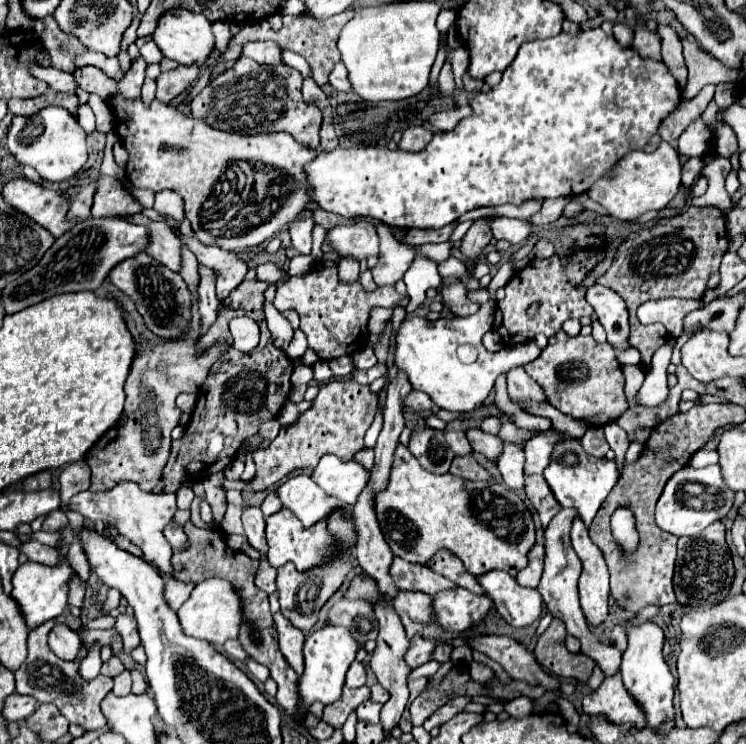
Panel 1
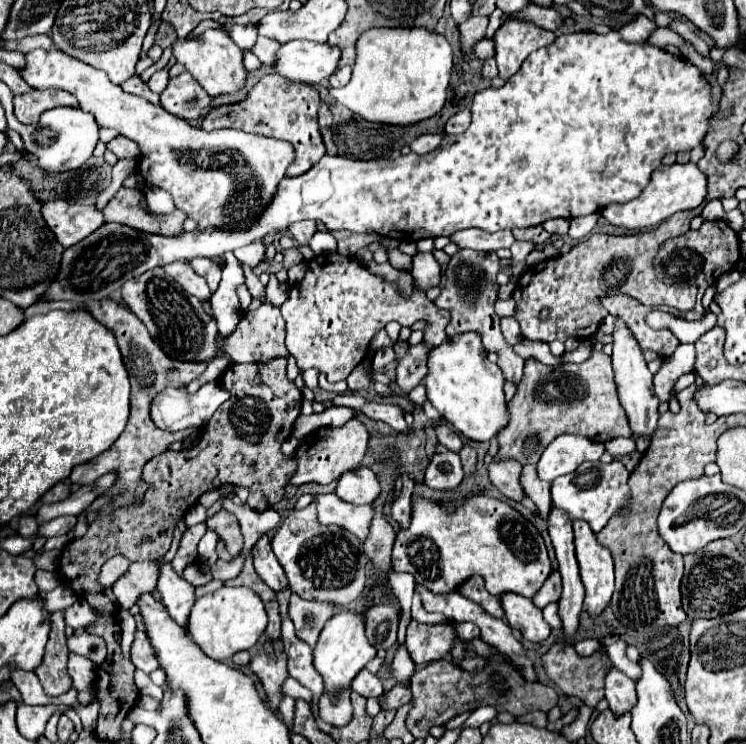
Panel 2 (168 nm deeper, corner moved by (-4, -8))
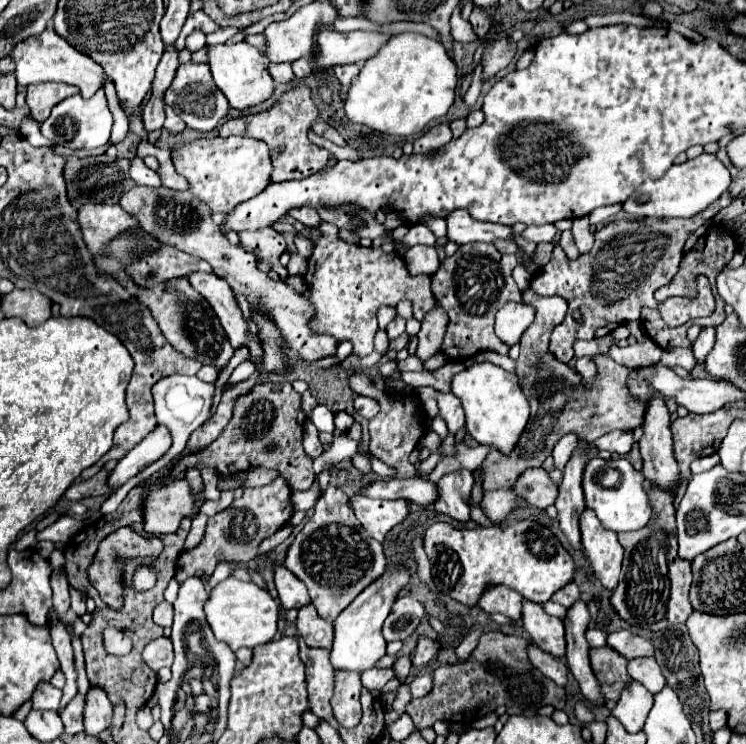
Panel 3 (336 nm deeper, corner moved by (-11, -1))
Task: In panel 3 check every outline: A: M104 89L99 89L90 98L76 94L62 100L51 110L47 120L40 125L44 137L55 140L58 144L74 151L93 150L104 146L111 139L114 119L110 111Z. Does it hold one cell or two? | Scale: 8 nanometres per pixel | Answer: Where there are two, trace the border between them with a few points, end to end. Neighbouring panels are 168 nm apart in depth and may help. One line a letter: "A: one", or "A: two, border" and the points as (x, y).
A: one

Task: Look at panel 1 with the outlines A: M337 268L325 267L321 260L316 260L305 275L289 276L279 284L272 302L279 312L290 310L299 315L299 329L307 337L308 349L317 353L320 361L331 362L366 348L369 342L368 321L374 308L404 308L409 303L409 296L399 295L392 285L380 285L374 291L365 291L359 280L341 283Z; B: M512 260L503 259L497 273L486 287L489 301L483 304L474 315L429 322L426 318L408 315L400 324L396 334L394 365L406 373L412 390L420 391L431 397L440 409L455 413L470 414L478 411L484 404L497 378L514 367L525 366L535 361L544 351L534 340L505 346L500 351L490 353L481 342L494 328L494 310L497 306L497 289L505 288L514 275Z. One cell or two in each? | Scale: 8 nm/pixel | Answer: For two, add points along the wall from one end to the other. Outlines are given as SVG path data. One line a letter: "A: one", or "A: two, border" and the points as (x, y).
A: one
B: one

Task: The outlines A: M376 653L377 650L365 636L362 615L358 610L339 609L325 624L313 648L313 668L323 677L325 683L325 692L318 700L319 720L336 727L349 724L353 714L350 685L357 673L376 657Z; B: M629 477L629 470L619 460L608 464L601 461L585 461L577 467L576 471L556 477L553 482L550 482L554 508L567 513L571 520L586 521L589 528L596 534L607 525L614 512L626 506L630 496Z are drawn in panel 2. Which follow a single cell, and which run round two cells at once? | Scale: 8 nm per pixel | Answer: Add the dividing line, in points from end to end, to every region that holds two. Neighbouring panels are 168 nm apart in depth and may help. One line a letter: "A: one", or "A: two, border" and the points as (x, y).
A: two, border (349, 689), (346, 689), (335, 699), (331, 699), (324, 693)
B: one

